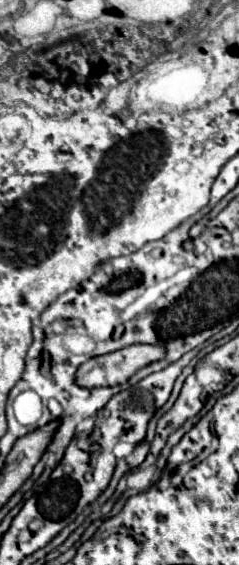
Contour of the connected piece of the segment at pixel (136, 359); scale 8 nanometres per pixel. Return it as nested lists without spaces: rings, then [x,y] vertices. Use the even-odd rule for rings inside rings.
[[[131,344],[111,354],[95,356],[95,362],[85,362],[77,370],[77,384],[85,388],[97,386],[117,386],[127,384],[127,380],[143,366],[157,362],[165,356],[163,346],[153,344]]]

